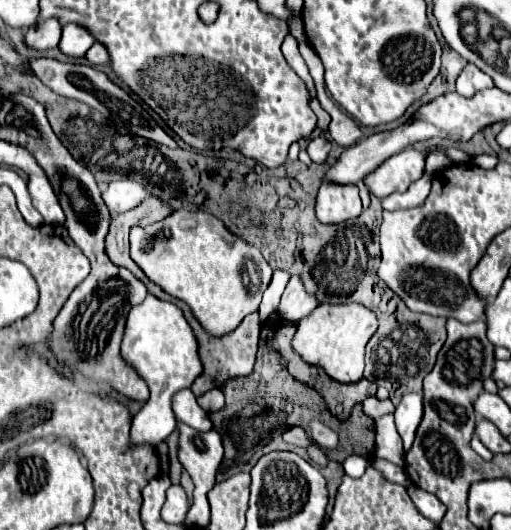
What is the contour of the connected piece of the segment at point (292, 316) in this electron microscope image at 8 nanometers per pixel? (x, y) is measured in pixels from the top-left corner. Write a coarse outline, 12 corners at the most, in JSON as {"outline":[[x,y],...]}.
{"outline":[[293,275],[279,303],[283,319],[299,323],[319,305]]}

